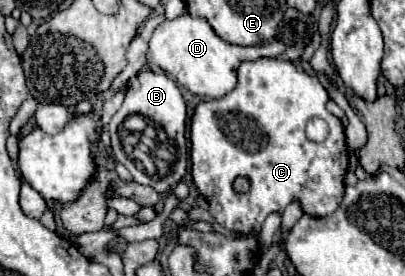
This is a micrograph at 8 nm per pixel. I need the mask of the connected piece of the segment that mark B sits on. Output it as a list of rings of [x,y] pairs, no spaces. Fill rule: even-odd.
[[[140,70],[140,72],[136,74],[136,82],[134,82],[134,78],[128,80],[128,88],[126,88],[124,102],[122,102],[120,110],[112,116],[110,126],[108,126],[110,136],[112,136],[114,158],[116,158],[116,162],[120,162],[120,164],[124,164],[124,166],[128,168],[128,172],[132,174],[132,180],[138,182],[138,184],[154,186],[158,192],[168,192],[168,188],[176,186],[176,184],[182,180],[186,168],[180,164],[172,174],[168,174],[168,176],[164,176],[164,178],[160,178],[160,180],[154,180],[154,178],[146,176],[142,170],[138,170],[136,164],[126,156],[126,152],[124,152],[124,148],[122,148],[122,144],[120,144],[120,138],[118,138],[118,126],[120,126],[130,114],[142,114],[142,116],[146,116],[146,118],[152,118],[156,124],[160,124],[160,126],[164,128],[164,132],[166,132],[168,136],[184,136],[184,134],[186,134],[186,102],[184,102],[184,98],[182,98],[182,92],[180,92],[180,88],[176,86],[176,82],[174,82],[172,78],[168,78],[166,74],[156,74],[156,72],[150,72],[150,70]]]

